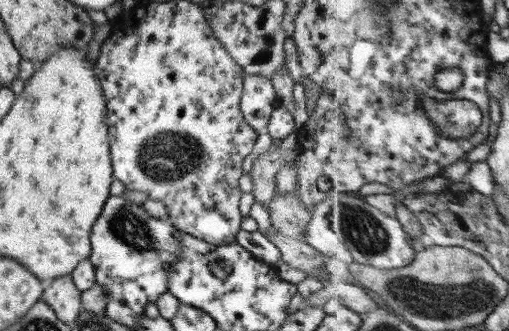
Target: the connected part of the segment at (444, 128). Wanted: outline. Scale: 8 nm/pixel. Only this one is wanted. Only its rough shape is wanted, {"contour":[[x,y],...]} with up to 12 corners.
{"contour":[[420,97],[445,139],[478,132],[483,113],[468,99]]}

